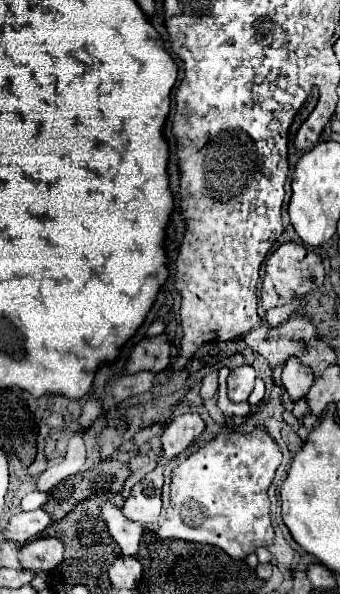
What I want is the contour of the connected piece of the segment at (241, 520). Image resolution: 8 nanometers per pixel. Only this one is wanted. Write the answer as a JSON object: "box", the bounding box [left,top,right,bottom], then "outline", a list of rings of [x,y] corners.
{"box":[153,429,281,561],"outline":[[[263,429],[245,435],[217,435],[173,469],[167,519],[153,531],[155,537],[215,545],[235,561],[243,561],[259,547],[269,547],[273,527],[267,489],[279,463],[281,451]]]}

